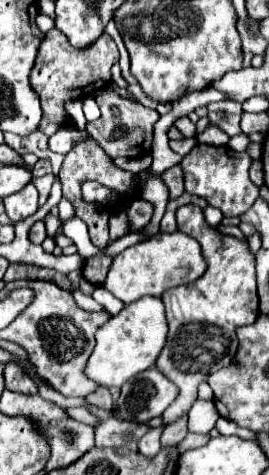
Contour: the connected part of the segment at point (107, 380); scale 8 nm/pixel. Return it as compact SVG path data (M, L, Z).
M143 297L123 307L117 317L111 317L105 327L97 331L97 345L87 363L87 377L103 387L121 387L137 373L155 365L167 339L167 317L159 297Z

